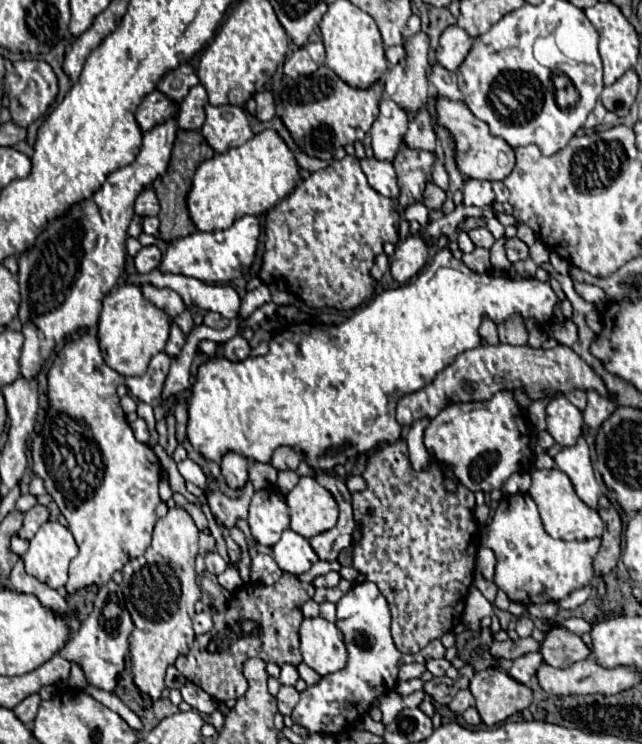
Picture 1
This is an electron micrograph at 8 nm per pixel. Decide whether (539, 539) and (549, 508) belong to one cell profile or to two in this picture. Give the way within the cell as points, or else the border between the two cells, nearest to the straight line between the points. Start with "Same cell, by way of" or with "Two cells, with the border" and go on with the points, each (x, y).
Two cells, with the border (528, 493), (535, 501), (535, 504), (537, 504), (543, 526), (549, 536), (566, 541), (601, 539)

